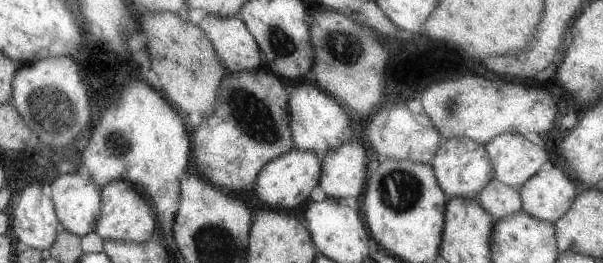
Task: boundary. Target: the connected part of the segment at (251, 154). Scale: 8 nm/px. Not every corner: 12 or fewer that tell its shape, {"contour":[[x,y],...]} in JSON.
{"contour":[[224,76],[192,134],[204,180],[240,192],[294,149],[287,83]]}

